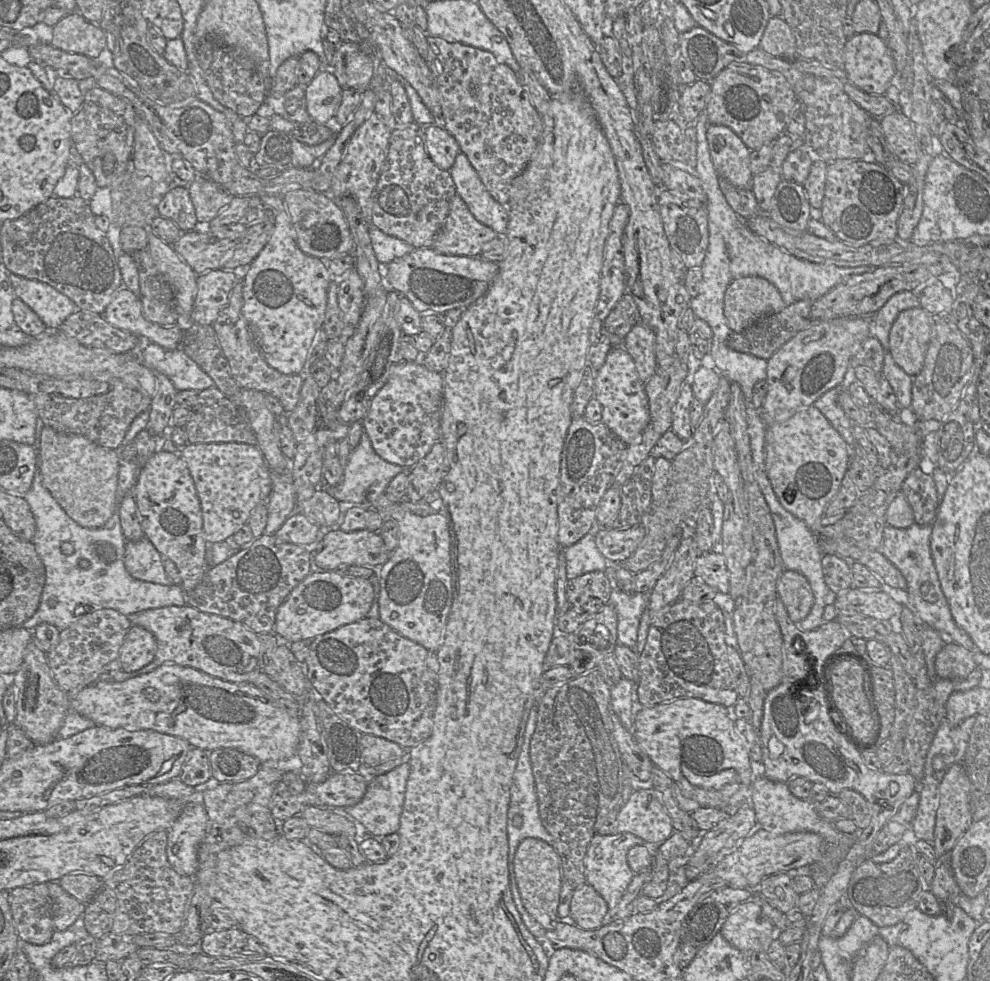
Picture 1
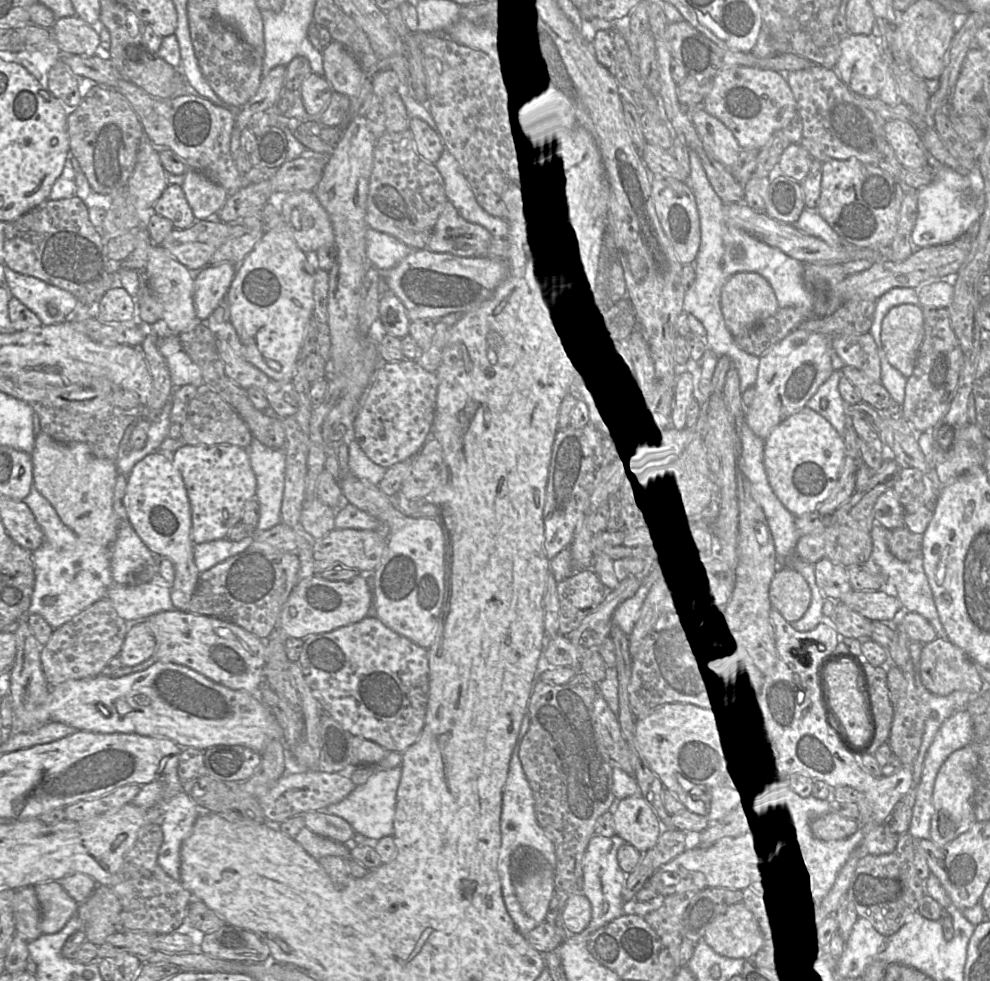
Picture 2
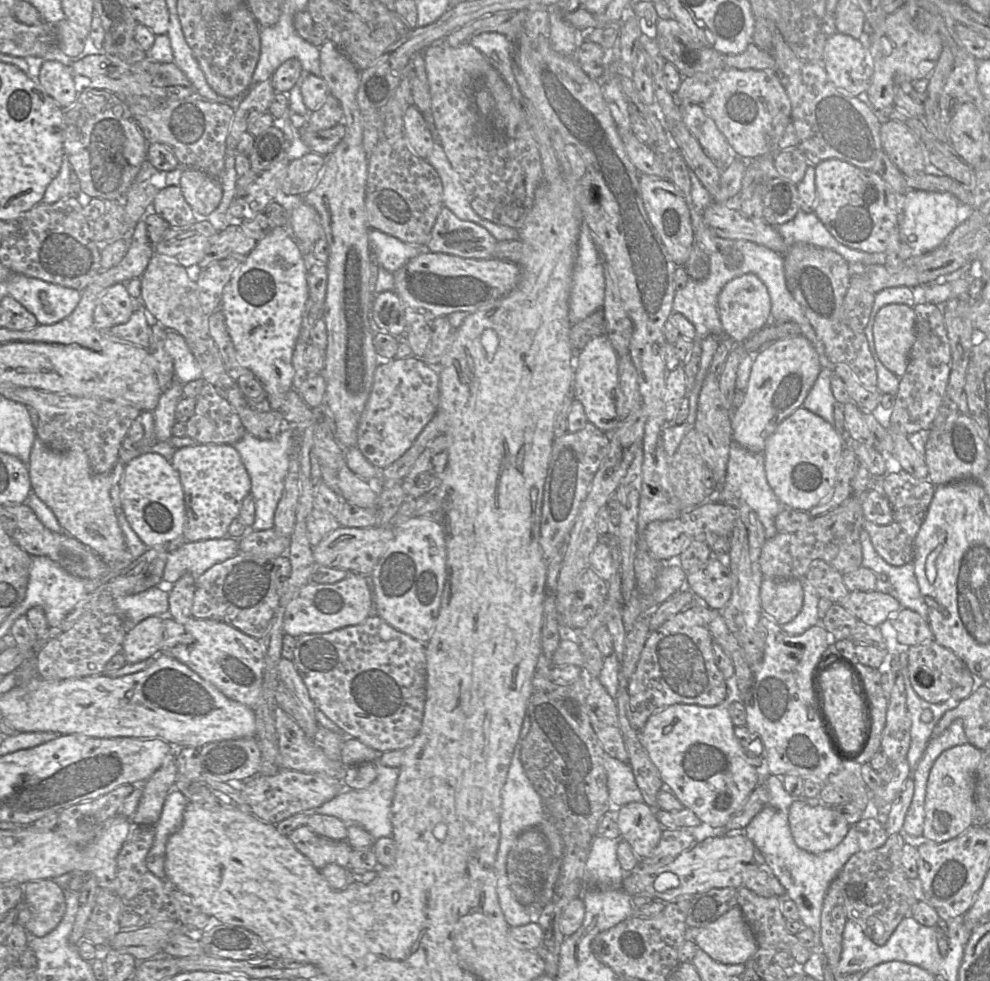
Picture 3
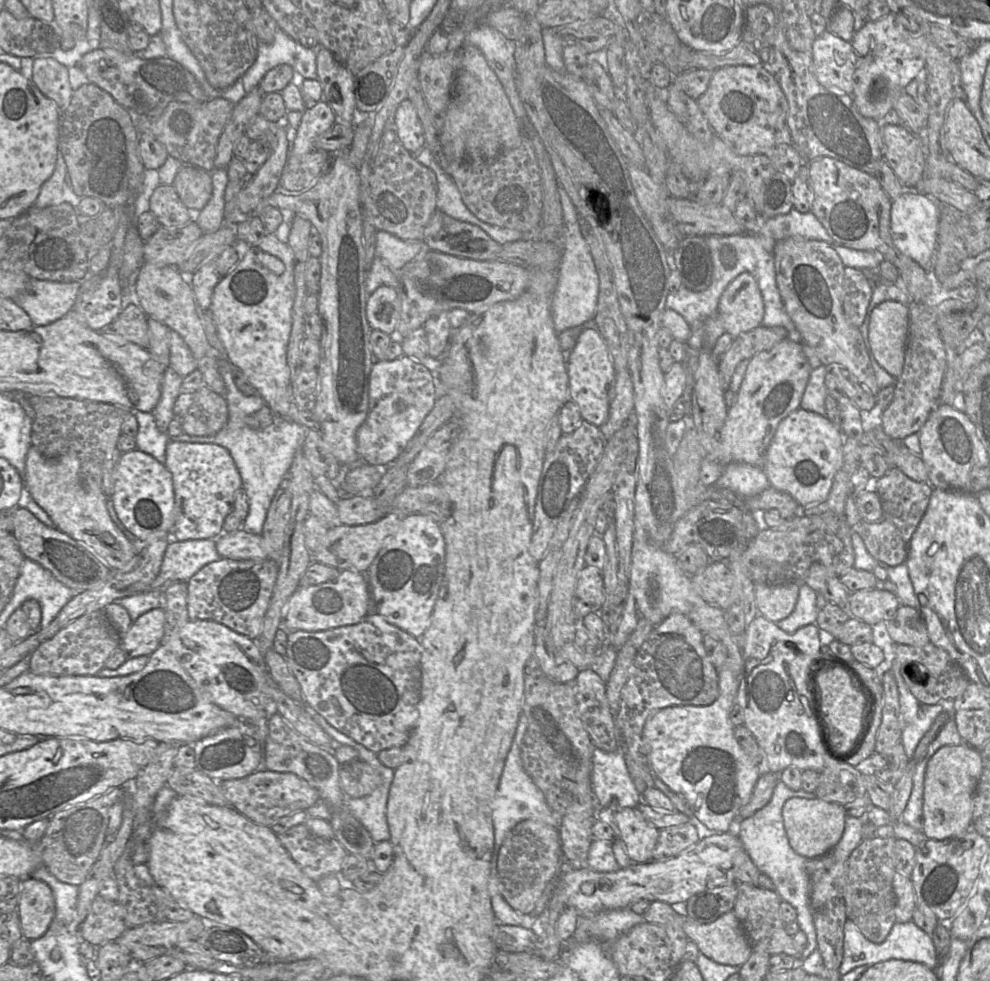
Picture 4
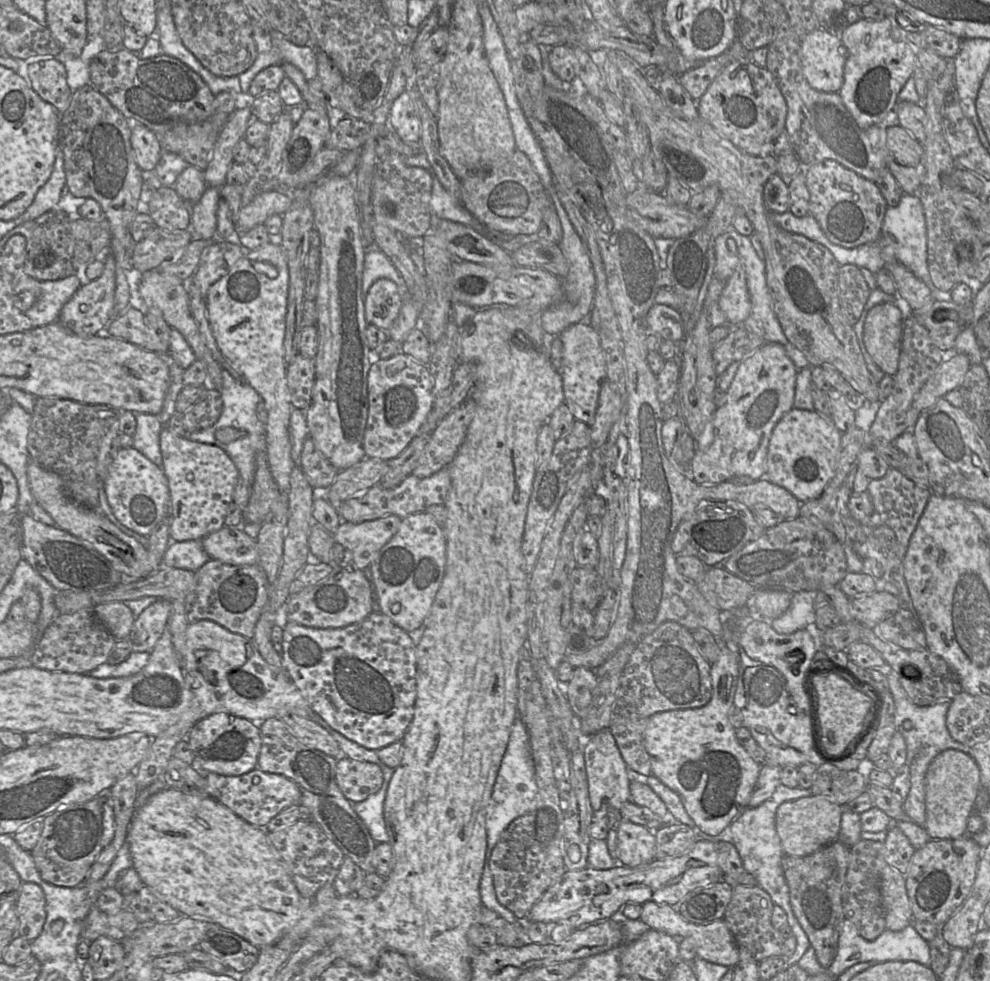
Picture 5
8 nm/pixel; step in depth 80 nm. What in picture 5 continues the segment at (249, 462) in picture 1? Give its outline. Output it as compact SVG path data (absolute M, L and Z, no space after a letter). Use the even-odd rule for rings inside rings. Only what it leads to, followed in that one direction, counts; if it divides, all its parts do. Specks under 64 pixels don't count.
M167 426L160 433L162 470L169 487L169 535L172 542L201 540L221 529L239 472L232 459L220 447L189 441L173 434Z

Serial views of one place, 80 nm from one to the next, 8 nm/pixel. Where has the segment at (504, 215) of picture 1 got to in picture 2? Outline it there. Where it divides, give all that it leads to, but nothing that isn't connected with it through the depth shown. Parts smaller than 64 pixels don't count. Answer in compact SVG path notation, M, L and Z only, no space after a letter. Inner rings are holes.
M445 147L434 164L444 179L447 200L466 221L486 228L493 237L507 238L509 225L503 219L488 214L477 202L455 157Z

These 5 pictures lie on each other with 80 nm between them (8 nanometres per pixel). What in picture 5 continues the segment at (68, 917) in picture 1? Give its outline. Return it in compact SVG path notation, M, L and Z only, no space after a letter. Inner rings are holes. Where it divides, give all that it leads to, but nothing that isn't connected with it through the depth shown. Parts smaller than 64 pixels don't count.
M22 882L15 905L19 919L17 935L31 942L41 934L46 920L44 891L36 883Z

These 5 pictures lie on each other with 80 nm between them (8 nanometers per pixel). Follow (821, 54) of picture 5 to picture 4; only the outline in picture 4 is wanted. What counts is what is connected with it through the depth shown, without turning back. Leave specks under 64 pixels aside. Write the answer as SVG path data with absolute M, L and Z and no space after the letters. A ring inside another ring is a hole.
M827 30L815 38L811 56L813 73L822 86L852 94L857 56L851 42Z

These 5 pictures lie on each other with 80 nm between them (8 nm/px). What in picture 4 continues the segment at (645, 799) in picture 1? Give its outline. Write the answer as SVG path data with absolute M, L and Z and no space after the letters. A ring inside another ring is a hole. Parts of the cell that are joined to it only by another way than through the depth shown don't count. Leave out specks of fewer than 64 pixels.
M637 807L618 810L614 816L614 825L632 864L653 860L660 830L648 822Z

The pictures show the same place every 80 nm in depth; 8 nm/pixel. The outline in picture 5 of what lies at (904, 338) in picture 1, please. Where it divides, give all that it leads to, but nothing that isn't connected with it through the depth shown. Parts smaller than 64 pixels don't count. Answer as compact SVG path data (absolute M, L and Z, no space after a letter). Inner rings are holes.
M894 303L878 304L867 314L864 345L885 375L894 376L898 371L904 319L904 314Z

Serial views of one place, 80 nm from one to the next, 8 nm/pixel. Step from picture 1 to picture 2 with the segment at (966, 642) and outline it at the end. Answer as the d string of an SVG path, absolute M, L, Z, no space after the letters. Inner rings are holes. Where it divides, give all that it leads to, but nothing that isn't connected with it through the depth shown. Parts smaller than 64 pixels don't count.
M874 524L871 530L873 548L870 559L878 566L880 574L885 580L895 586L898 593L897 598L900 601L903 610L905 612L918 613L930 623L939 638L945 638L944 629L939 619L932 591L923 568L922 555L920 554L908 562L898 560L888 550L887 537L889 533L889 529Z

